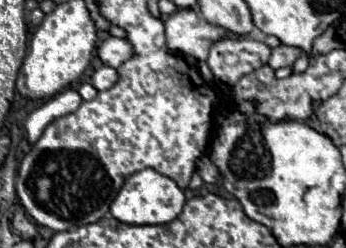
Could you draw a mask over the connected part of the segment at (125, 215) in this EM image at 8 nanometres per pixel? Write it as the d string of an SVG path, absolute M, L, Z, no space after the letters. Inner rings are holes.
M147 167L125 179L109 211L117 221L127 225L163 225L163 223L171 223L181 213L183 205L185 205L183 189L173 179Z

